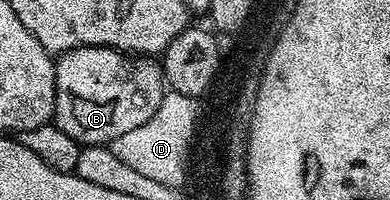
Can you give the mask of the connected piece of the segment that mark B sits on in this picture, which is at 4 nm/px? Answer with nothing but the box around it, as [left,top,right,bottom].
[53,48,168,146]

